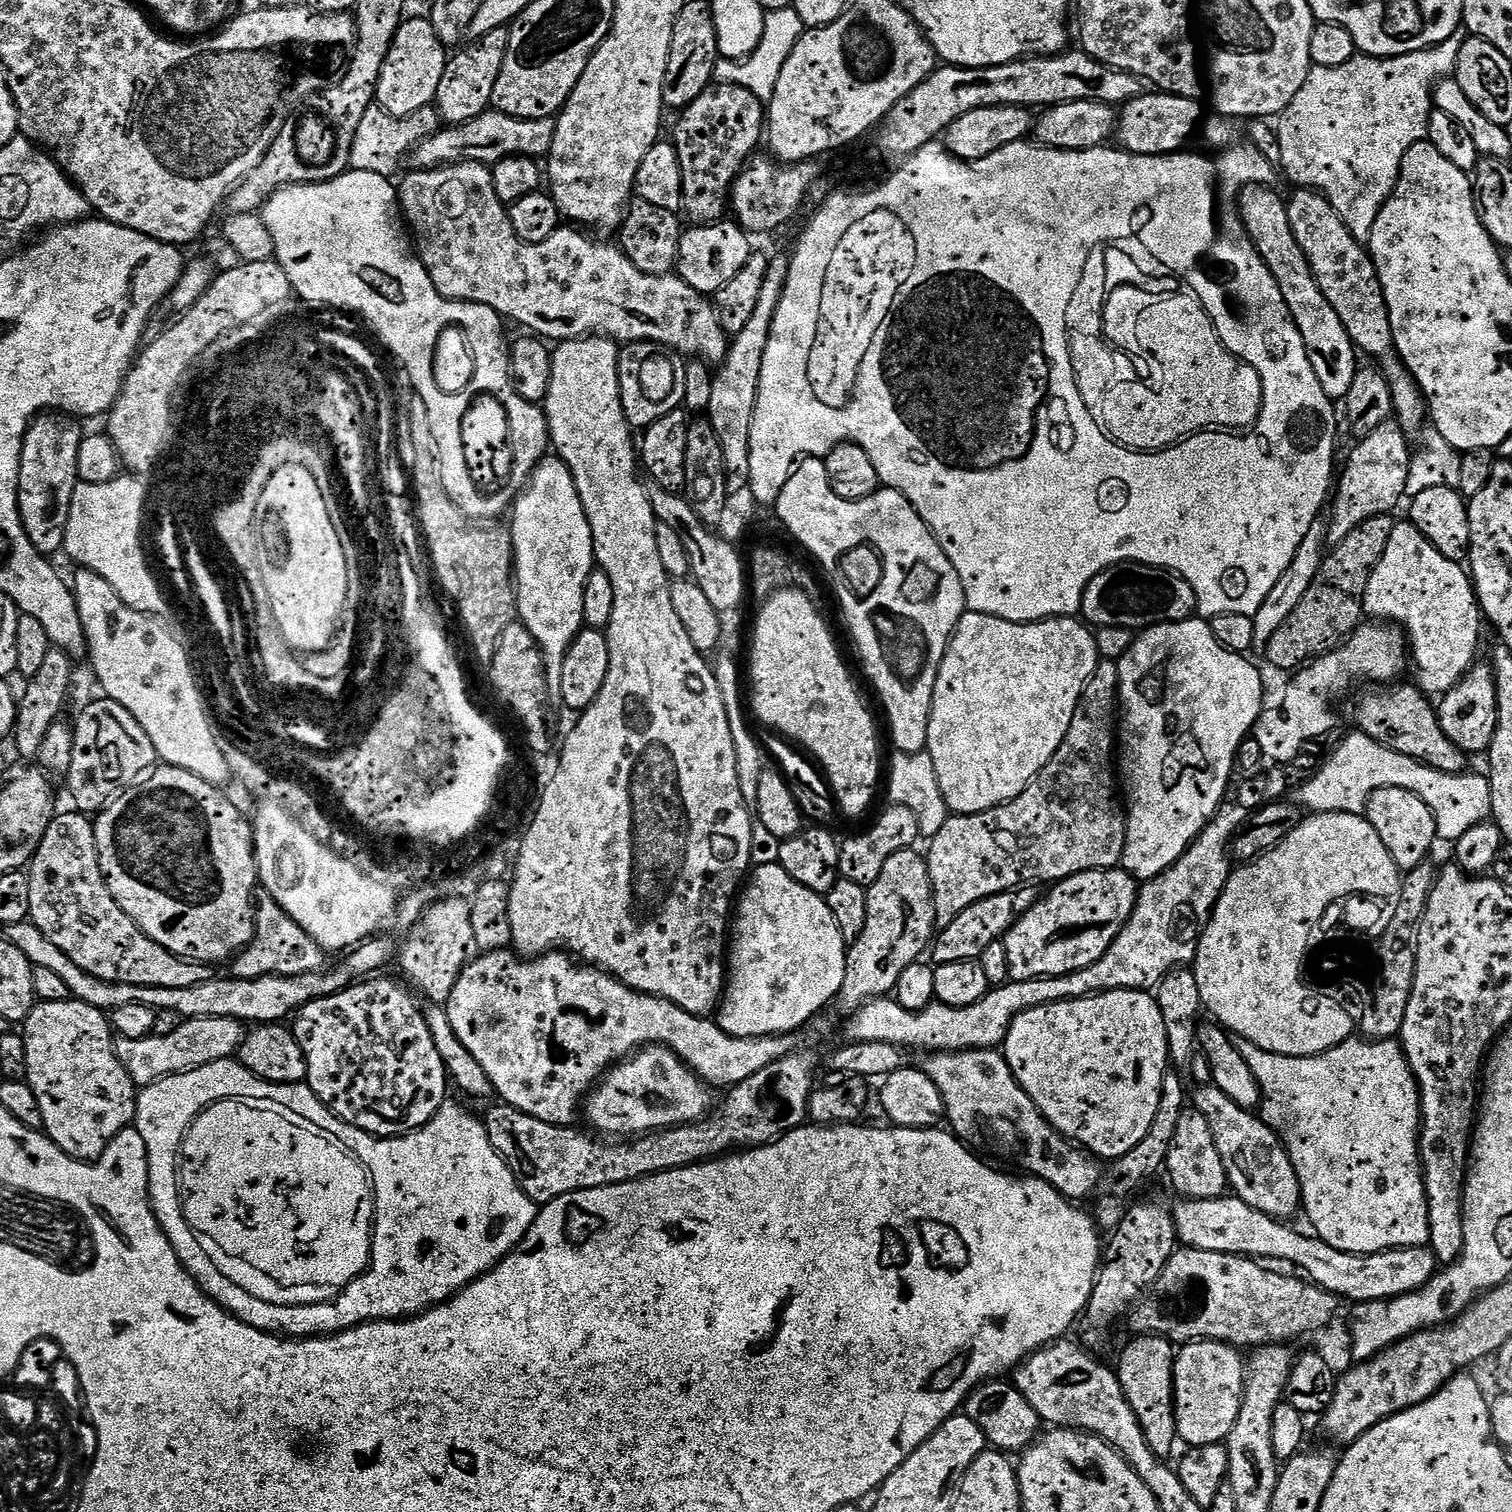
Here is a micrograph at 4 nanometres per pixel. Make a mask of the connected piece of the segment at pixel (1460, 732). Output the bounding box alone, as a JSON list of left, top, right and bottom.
[1438,663,1498,754]

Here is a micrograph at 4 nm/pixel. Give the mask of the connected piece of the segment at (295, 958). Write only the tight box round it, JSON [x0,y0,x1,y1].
[230,894,326,980]

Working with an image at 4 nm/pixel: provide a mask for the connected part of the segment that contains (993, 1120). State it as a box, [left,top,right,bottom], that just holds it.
[922,1048,1102,1202]

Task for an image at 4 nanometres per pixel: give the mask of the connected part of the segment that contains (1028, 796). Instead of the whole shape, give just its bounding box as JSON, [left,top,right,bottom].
[926,659,1128,929]

